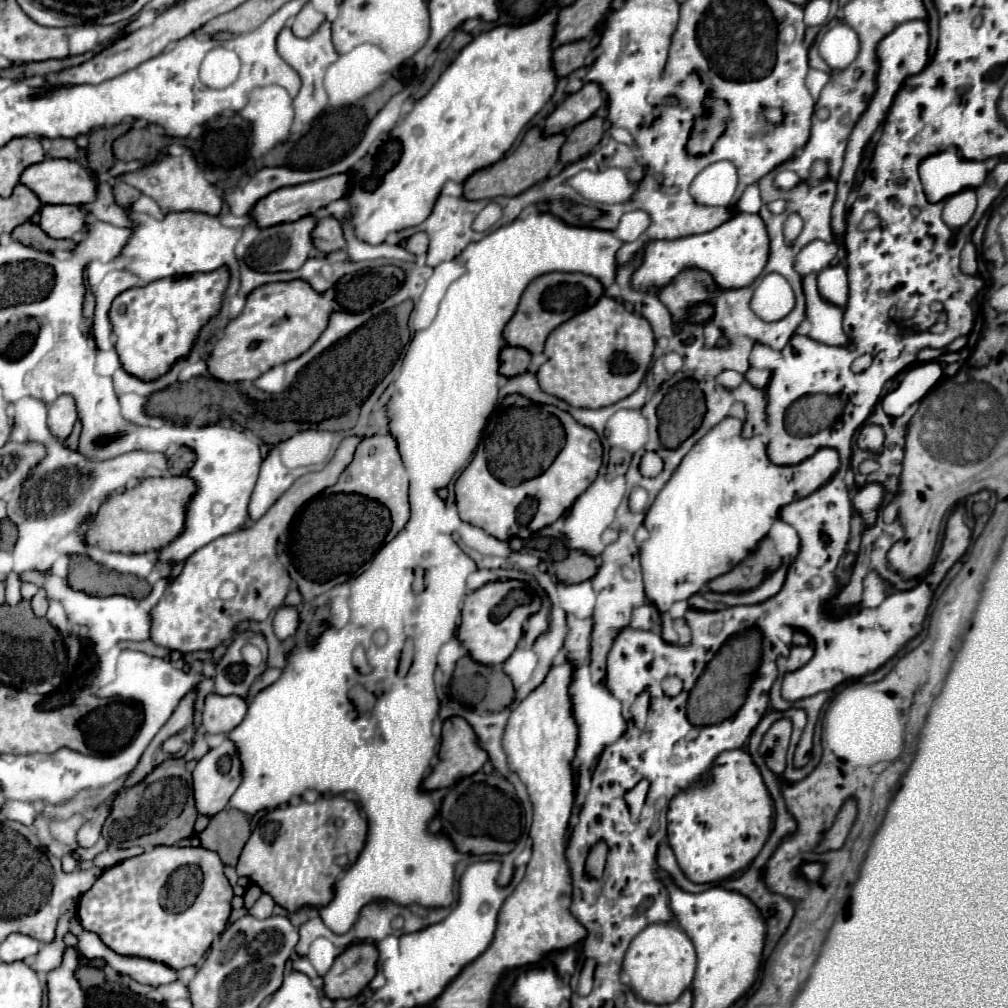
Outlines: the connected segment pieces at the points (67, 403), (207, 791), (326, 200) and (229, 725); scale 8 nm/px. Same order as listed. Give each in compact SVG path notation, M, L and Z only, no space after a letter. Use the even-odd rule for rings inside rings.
M62 394L58 396L50 406L48 406L48 426L52 430L52 434L58 440L66 440L72 432L72 426L78 418L76 412L76 402L70 394Z
M230 736L224 738L224 742L202 756L194 768L194 798L196 798L196 808L200 814L214 816L218 814L230 800L230 796L236 792L236 788L242 782L242 762L238 756L236 744L230 740Z
M348 172L326 176L326 178L306 182L306 184L298 184L298 186L286 186L286 188L274 190L270 196L260 200L252 212L252 220L262 228L274 226L280 222L294 222L294 220L300 220L308 214L314 214L318 208L324 208L334 200L344 198L344 190L348 190Z
M210 694L202 712L202 722L208 734L232 732L246 714L246 702L236 696Z

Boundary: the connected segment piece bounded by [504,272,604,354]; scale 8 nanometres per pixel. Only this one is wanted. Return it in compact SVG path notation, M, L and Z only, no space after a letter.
M550 272L532 280L522 294L520 306L512 320L504 328L504 338L510 346L526 348L530 354L540 354L548 334L570 320L572 316L592 308L604 296L604 286L600 280L586 274L568 274L568 272Z

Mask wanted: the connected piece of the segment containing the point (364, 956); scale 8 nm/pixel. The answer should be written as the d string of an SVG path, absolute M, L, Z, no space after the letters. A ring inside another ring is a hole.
M358 944L344 950L322 976L324 994L330 1000L356 998L376 974L378 950L374 944Z

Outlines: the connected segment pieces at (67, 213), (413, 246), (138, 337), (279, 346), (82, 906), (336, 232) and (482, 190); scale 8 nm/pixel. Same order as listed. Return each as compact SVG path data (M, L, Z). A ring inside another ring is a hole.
M44 206L40 210L40 228L50 238L72 238L72 234L86 230L86 212L80 206Z
M416 232L406 240L406 250L412 254L424 254L428 250L428 234L424 232Z
M228 268L212 270L212 274L192 274L184 278L162 278L144 288L122 292L110 308L110 322L116 334L116 352L120 364L136 378L160 378L178 360L188 358L198 340L200 328L220 312L222 296L228 288Z
M304 280L264 284L246 298L242 314L226 326L224 338L214 344L208 372L222 382L256 380L270 368L304 354L324 330L324 292L312 290Z
M154 846L152 850L146 850L130 860L118 862L112 868L104 870L96 880L96 886L92 886L92 890L84 892L78 898L78 918L84 930L98 934L100 940L116 954L148 958L148 960L162 962L174 970L180 970L186 966L194 966L210 948L210 944L214 942L214 936L224 932L232 910L230 908L232 896L234 896L232 886L224 876L224 866L216 852L206 850L202 846L196 846L196 848L194 846L184 846L184 848ZM174 860L180 860L180 864L184 866L174 868Z
M320 218L318 226L312 232L312 238L314 246L324 254L338 252L344 248L344 232L336 218Z
M538 126L530 128L522 140L522 144L512 152L512 156L504 156L502 160L494 162L492 166L476 170L464 182L464 198L482 200L482 198L496 198L496 196L516 196L516 194L528 190L532 184L544 180L548 176L548 172L558 164L558 160L560 160L558 154L560 154L564 140L566 140L564 134L544 136L542 128L538 128Z

